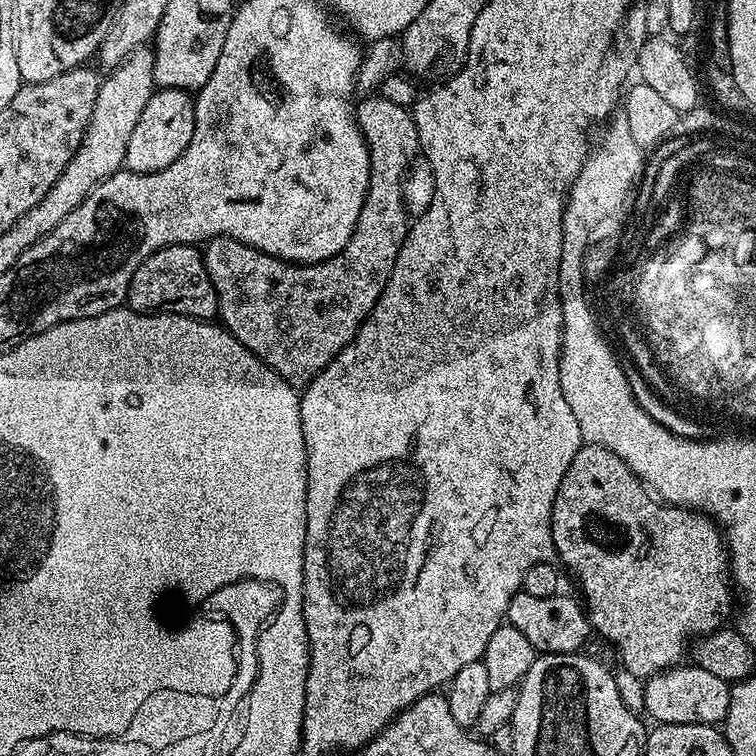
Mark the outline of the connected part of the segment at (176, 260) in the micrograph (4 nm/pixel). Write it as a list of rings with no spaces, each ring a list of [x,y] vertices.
[[[175,244],[152,252],[150,258],[134,270],[126,304],[133,312],[189,316],[209,322],[215,321],[220,311],[214,282],[210,282],[210,274],[204,265],[204,253],[191,244]]]

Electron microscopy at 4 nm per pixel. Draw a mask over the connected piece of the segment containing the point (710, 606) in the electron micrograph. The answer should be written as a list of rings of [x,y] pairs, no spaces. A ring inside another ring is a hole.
[[[585,443],[580,447],[578,454],[574,454],[574,462],[570,462],[570,470],[566,470],[566,474],[558,486],[558,494],[552,503],[552,547],[555,555],[560,555],[559,563],[565,569],[568,567],[576,575],[576,580],[580,583],[581,590],[584,591],[582,600],[586,605],[588,623],[594,629],[595,635],[597,632],[602,639],[609,640],[616,647],[617,654],[620,655],[622,668],[641,678],[647,678],[654,675],[655,672],[661,672],[667,668],[675,668],[685,659],[684,651],[686,653],[689,651],[690,642],[719,629],[727,621],[724,619],[731,612],[733,615],[734,581],[730,575],[728,550],[715,519],[705,516],[703,512],[694,512],[691,508],[677,508],[674,504],[661,502],[649,491],[644,481],[633,474],[630,466],[626,466],[626,462],[622,462],[622,458],[618,458],[618,454],[597,444]]]

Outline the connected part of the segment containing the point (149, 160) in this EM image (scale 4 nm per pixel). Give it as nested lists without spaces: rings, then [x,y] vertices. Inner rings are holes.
[[[162,88],[153,92],[150,102],[146,102],[146,110],[142,110],[142,118],[138,118],[133,132],[130,133],[124,168],[138,174],[166,170],[166,166],[170,166],[170,162],[177,160],[182,150],[190,146],[195,125],[196,102],[191,91],[183,88]]]

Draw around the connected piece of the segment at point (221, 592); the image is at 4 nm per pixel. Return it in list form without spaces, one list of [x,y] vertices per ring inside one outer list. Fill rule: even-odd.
[[[272,578],[230,582],[226,586],[214,590],[208,596],[207,611],[233,624],[239,633],[238,648],[236,649],[235,697],[240,702],[247,701],[254,682],[258,678],[258,638],[260,631],[266,627],[269,620],[272,619],[272,615],[280,608],[283,597],[279,583]]]

